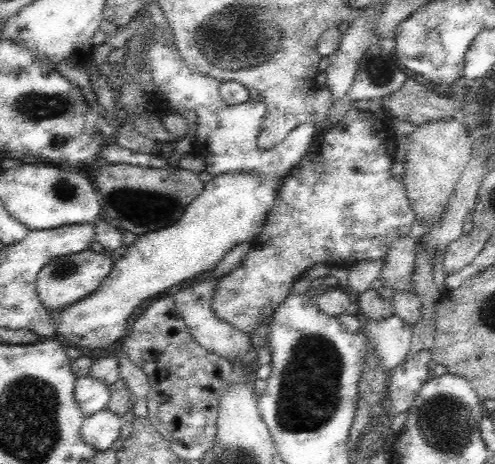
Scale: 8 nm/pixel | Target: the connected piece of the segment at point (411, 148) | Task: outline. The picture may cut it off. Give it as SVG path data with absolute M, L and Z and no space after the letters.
M461 118L436 120L417 126L402 142L406 160L398 167L416 220L434 224L442 216L471 158L473 140Z

